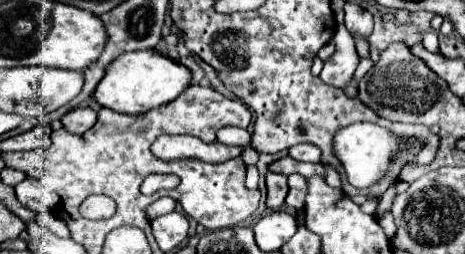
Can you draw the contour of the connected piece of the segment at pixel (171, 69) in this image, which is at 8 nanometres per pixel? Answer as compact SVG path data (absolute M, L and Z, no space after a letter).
M147 50L147 52L129 52L115 58L115 62L109 62L105 68L105 76L97 84L93 98L109 110L123 112L123 114L143 114L151 108L157 108L161 104L167 104L175 100L181 90L185 90L191 82L191 72L179 64L177 60L171 60L159 52Z

